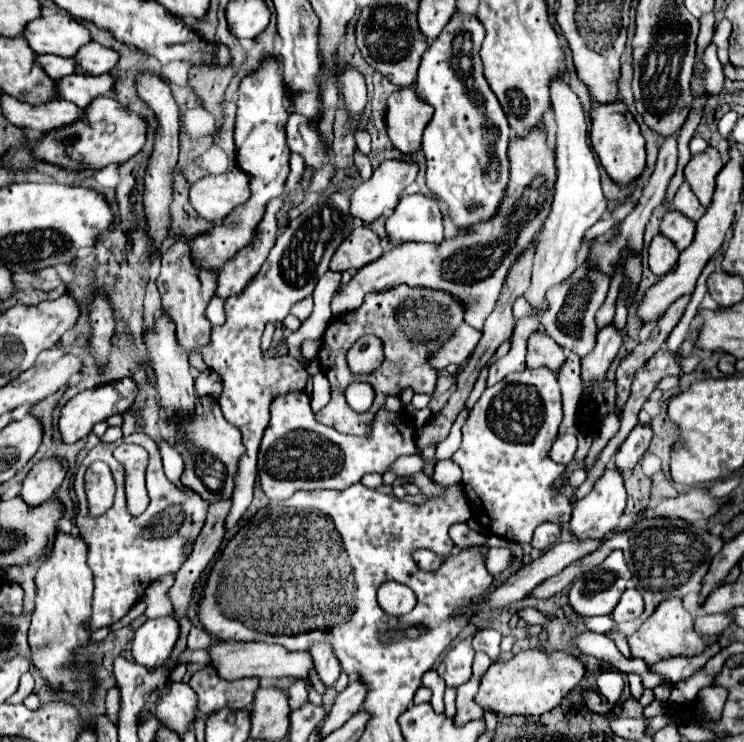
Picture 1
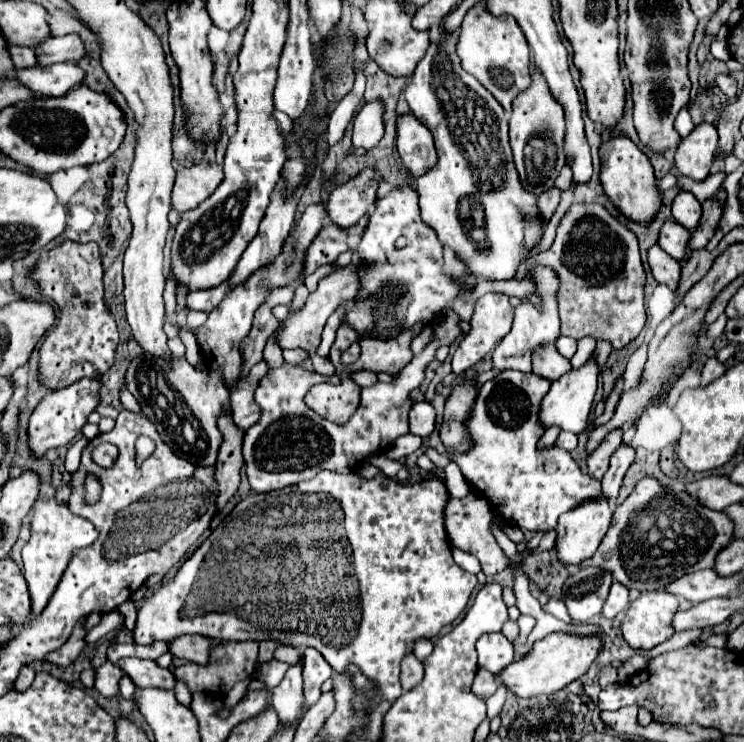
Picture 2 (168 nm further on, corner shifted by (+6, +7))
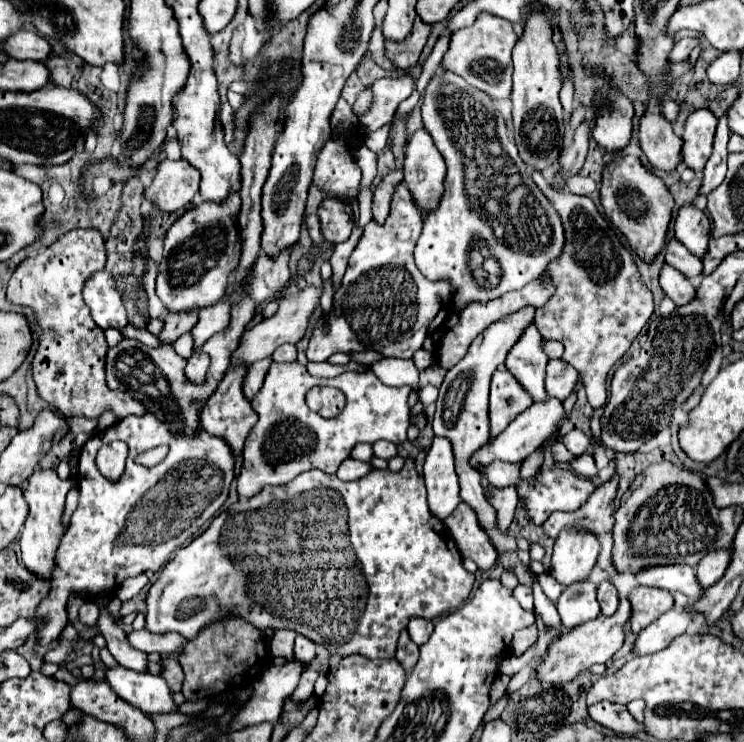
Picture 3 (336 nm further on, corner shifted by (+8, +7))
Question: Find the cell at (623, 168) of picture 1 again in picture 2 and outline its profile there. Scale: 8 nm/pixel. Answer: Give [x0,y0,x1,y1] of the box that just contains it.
[601,135,663,227]

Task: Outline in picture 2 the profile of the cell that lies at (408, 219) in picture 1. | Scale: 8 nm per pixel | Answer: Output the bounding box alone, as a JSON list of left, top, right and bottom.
[345,185,461,339]

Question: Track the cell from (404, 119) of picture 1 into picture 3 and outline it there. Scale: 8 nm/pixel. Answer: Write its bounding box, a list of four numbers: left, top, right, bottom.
[403,129,445,211]

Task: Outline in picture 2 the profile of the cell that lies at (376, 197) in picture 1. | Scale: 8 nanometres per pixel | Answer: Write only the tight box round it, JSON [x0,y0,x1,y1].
[327,169,377,227]

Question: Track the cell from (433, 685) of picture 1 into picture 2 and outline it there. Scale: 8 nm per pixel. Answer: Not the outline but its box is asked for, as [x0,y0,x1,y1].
[413,639,433,661]

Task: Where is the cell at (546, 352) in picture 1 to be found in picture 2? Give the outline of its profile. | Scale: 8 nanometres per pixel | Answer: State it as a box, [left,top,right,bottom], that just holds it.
[533,345,573,381]

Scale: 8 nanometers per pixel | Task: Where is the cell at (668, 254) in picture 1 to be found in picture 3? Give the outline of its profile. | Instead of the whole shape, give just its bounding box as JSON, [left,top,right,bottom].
[659,263,695,307]

